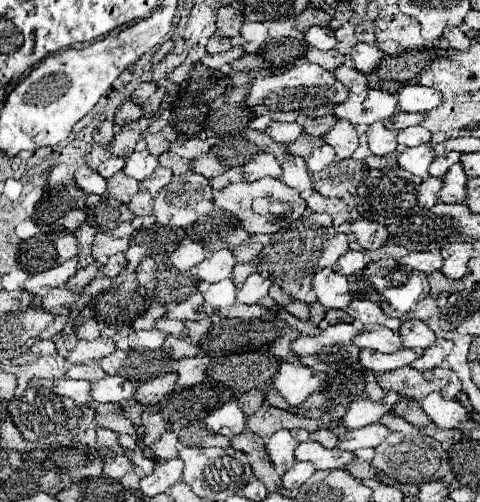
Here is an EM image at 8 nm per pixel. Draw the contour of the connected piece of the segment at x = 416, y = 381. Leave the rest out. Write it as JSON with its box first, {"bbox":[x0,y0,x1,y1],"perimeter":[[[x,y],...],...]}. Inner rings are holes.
{"bbox":[378,367,448,401],"perimeter":[[[400,367],[388,373],[378,375],[378,383],[384,391],[396,391],[398,395],[410,397],[414,401],[422,401],[428,393],[440,391],[448,381],[436,379],[436,381],[426,381],[420,371],[412,367]]]}

